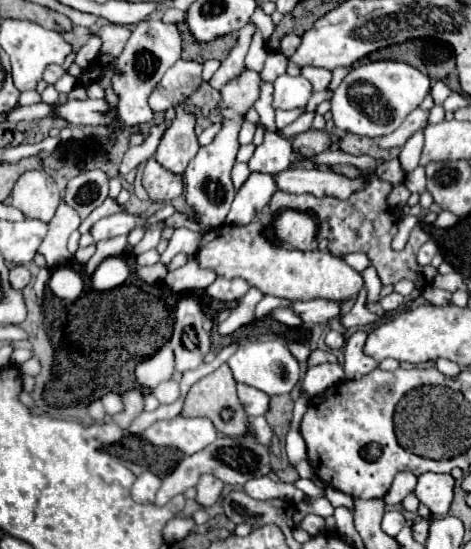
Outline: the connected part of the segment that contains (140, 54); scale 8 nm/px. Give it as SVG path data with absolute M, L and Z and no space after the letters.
M143 20L133 28L131 38L125 44L125 50L113 64L111 86L119 94L119 118L125 126L141 126L153 120L153 110L149 106L149 96L155 86L161 82L169 66L181 58L181 34L175 24L165 24L161 20Z

